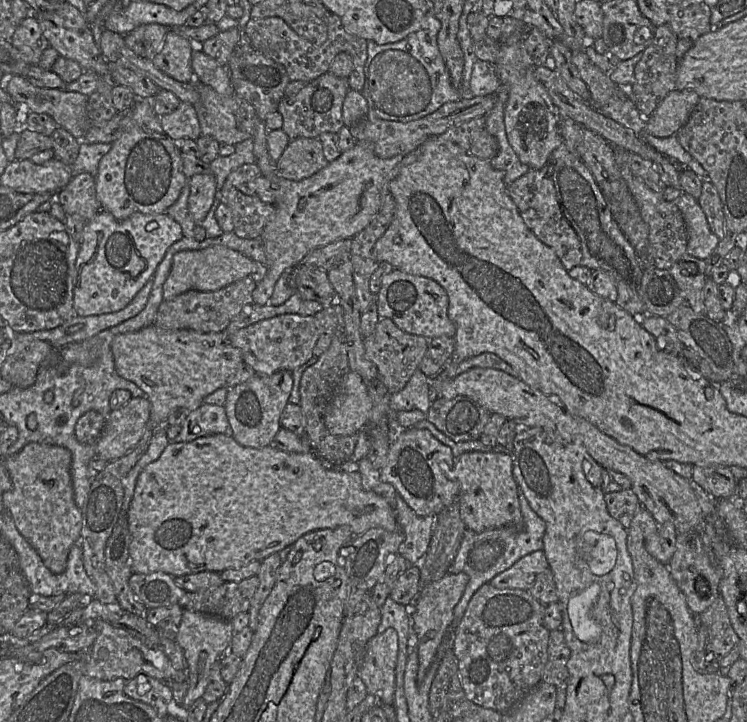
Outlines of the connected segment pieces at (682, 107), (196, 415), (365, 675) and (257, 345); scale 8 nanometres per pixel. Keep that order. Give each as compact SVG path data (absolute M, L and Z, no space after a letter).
M692 89L671 91L647 118L646 132L659 138L677 135L699 99L700 96Z
M202 403L199 408L188 413L181 424L179 435L170 442L188 442L219 433L232 436L232 428L224 406Z
M388 628L368 641L363 661L358 670L358 677L364 682L368 694L378 697L381 702L388 705L394 705L395 701L397 655L398 635L393 628Z
M282 314L269 319L261 320L236 332L228 333L229 343L238 348L243 357L243 362L249 365L256 375L270 376L276 371L288 370L292 372L308 362L313 357L313 349L320 336L319 323L314 316L300 314Z

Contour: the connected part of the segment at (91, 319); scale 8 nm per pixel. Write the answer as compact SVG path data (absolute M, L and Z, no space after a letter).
M153 277L136 297L120 311L84 317L76 314L76 316L56 328L30 333L32 333L34 339L46 341L55 349L60 349L70 343L82 342L106 329L136 317L146 307L152 287Z

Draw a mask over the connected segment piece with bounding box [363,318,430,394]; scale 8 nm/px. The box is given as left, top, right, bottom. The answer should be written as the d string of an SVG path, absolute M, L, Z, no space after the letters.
M379 318L374 331L363 339L365 354L378 369L390 394L402 390L429 348L429 340L423 336L401 330L391 319Z

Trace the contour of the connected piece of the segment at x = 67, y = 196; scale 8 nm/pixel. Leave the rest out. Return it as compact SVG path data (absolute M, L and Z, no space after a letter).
M89 173L75 175L68 185L56 194L56 200L66 214L78 214L91 221L101 206L96 195L96 179Z

